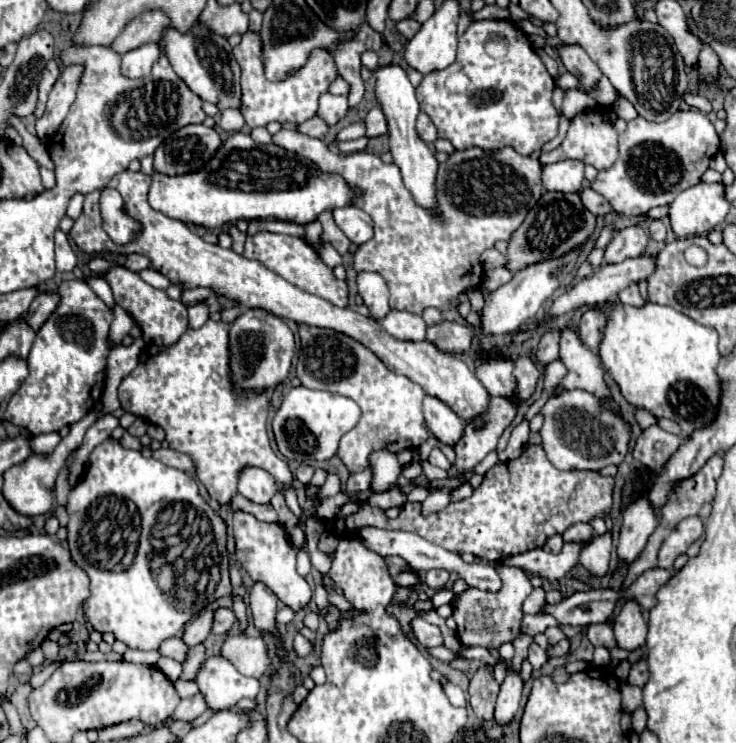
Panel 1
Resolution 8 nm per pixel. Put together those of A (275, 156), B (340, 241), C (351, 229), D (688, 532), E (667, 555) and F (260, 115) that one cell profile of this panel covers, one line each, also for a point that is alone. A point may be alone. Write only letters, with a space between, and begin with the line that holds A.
A
B
C
D E
F

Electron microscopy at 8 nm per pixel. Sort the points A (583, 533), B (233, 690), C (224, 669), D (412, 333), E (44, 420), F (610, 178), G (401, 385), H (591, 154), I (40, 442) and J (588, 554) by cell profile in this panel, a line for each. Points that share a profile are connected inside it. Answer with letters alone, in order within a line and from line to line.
A
B C
D
E
F
G
H
I
J

